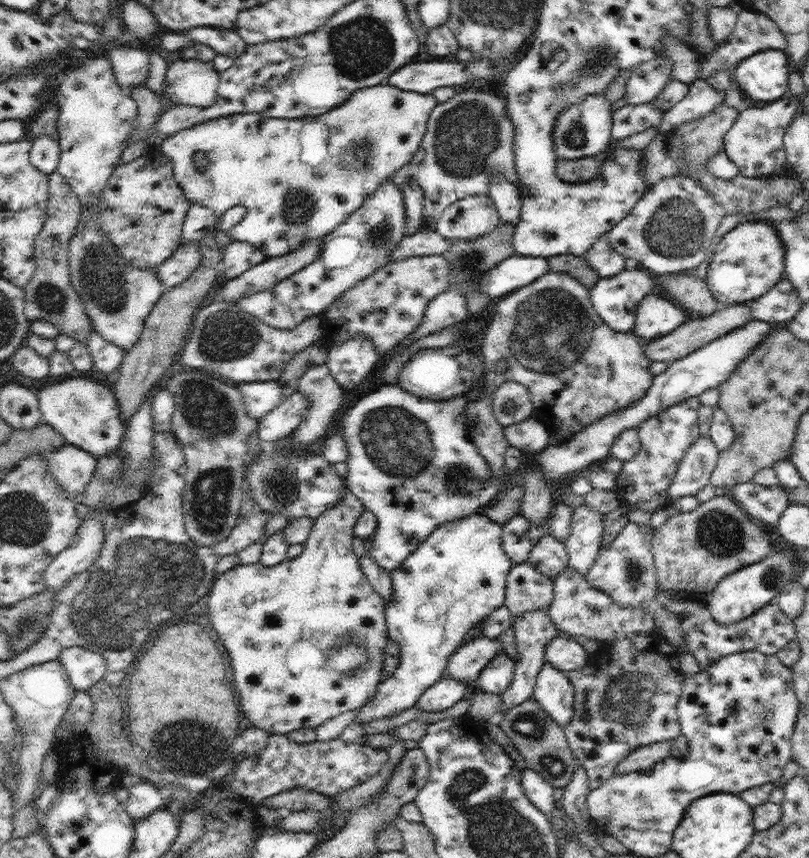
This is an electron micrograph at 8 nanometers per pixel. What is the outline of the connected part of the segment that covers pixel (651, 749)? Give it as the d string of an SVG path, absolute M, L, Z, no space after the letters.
M672 741L656 742L651 746L639 747L635 752L624 758L614 769L613 774L628 774L649 769L659 761L671 759Z

